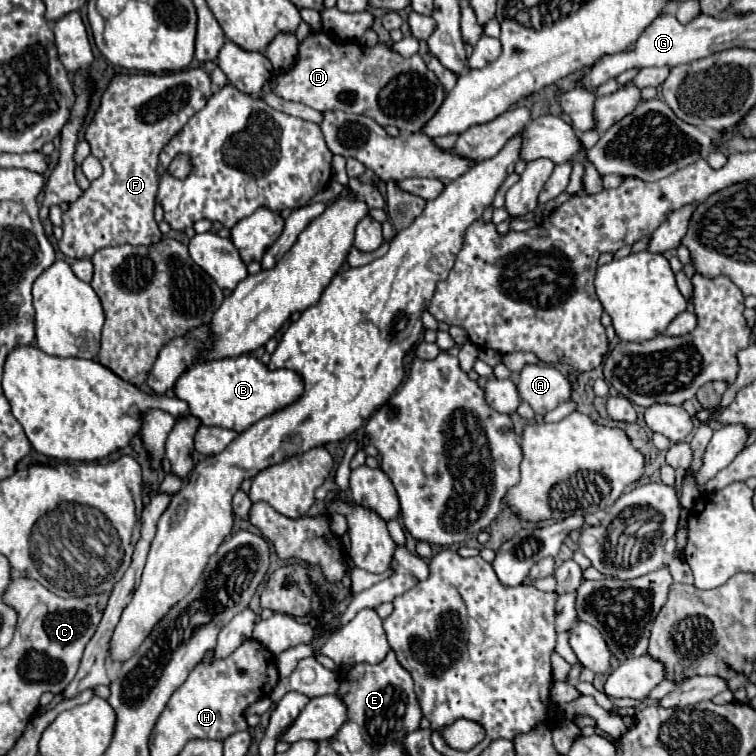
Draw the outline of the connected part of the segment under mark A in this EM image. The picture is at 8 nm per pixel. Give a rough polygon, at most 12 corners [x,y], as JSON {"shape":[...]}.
{"shape":[[552,365],[518,371],[520,399],[542,415],[570,399]]}

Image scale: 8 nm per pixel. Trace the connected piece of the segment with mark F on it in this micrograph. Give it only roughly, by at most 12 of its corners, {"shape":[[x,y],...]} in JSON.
{"shape":[[202,69],[116,75],[86,129],[102,175],[60,251],[154,245],[158,155],[206,105]]}

